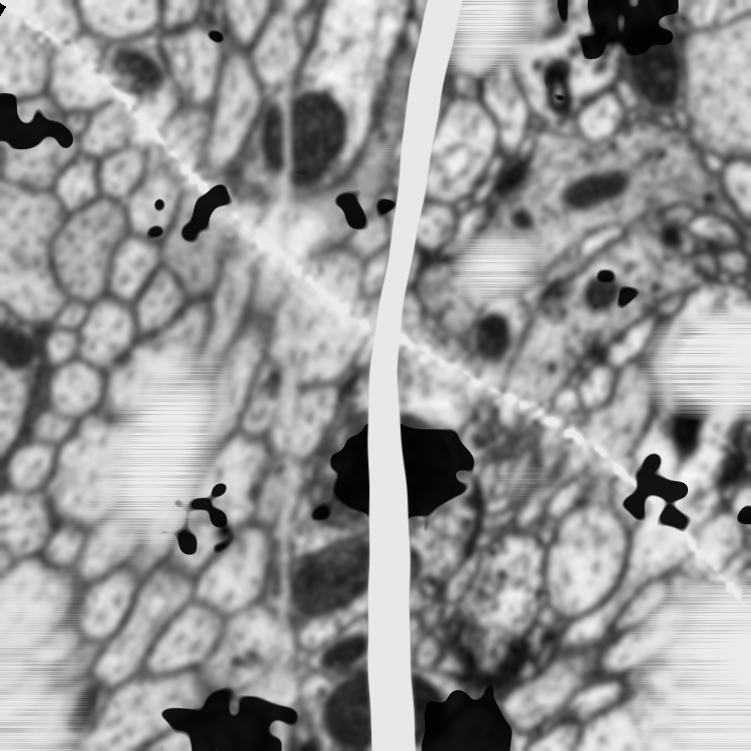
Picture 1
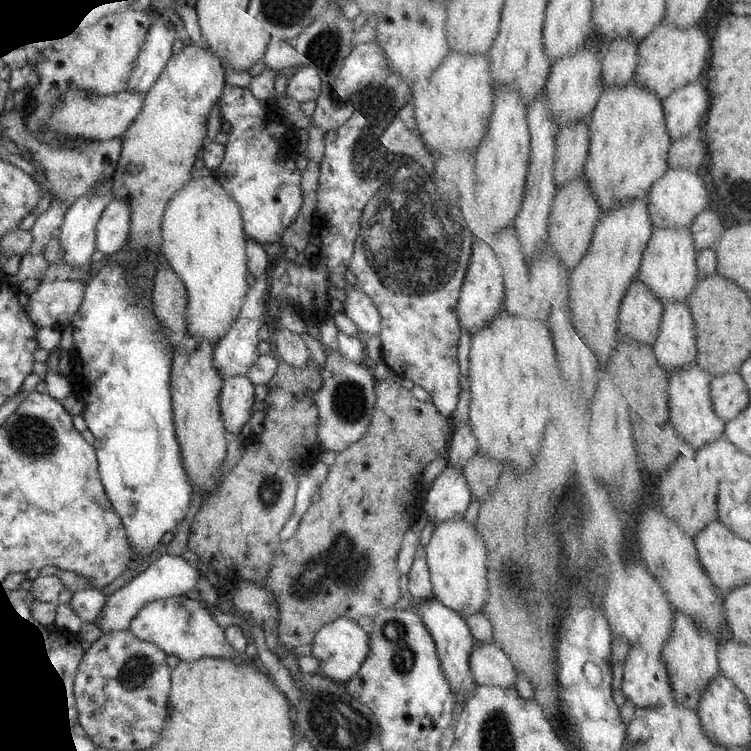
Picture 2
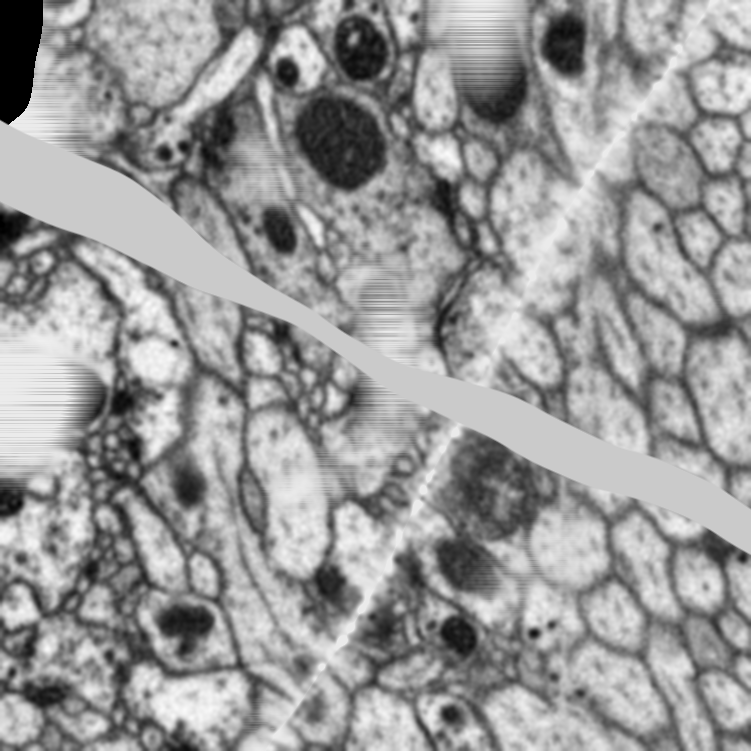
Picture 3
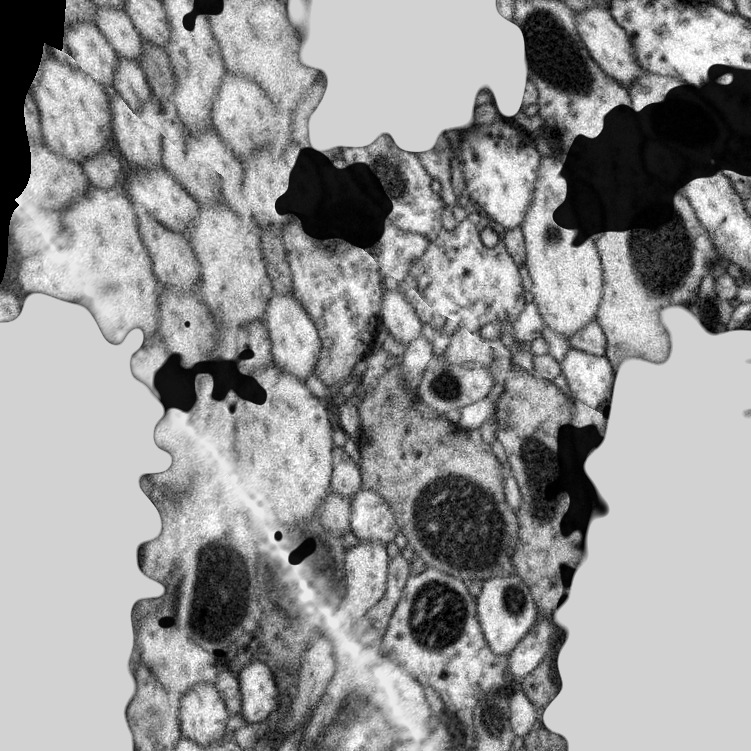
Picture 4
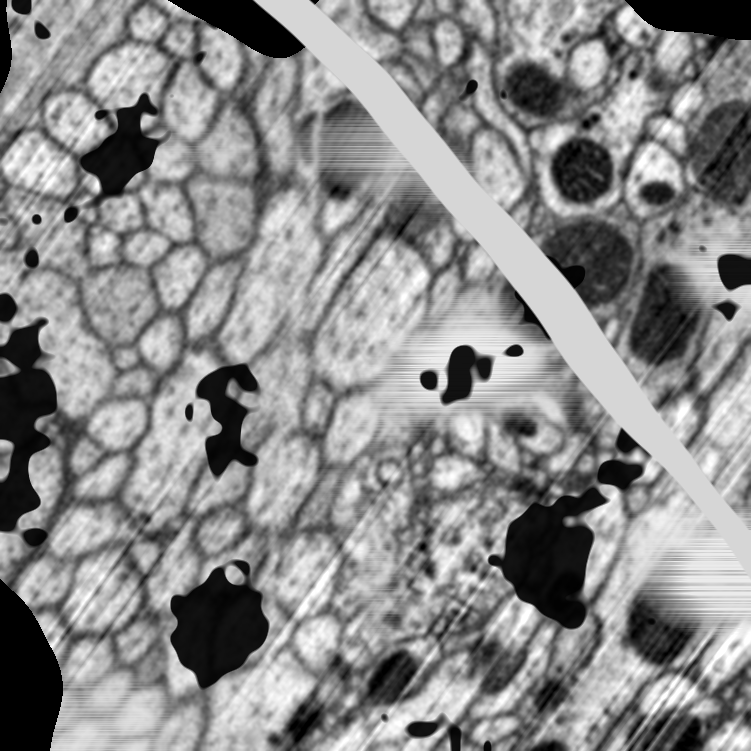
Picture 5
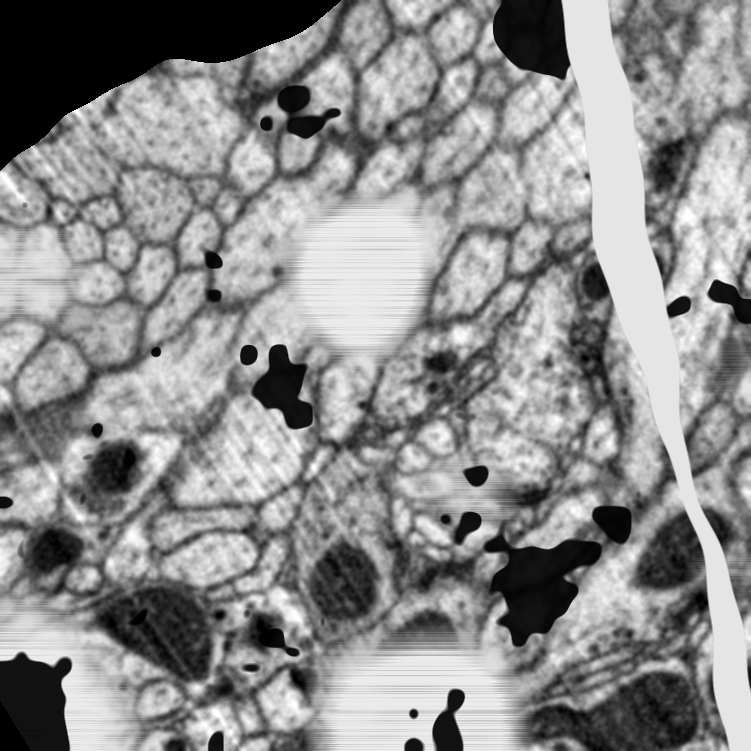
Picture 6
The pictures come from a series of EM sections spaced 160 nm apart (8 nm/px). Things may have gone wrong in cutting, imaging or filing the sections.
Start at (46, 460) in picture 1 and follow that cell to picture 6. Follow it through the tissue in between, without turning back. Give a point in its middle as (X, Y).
(298, 146)

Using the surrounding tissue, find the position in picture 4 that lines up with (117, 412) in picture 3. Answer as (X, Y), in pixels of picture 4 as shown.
(719, 321)

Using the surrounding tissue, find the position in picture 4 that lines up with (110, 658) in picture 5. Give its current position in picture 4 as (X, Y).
(129, 92)

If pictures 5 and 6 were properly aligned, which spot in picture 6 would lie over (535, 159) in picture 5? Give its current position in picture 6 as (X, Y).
(229, 591)

